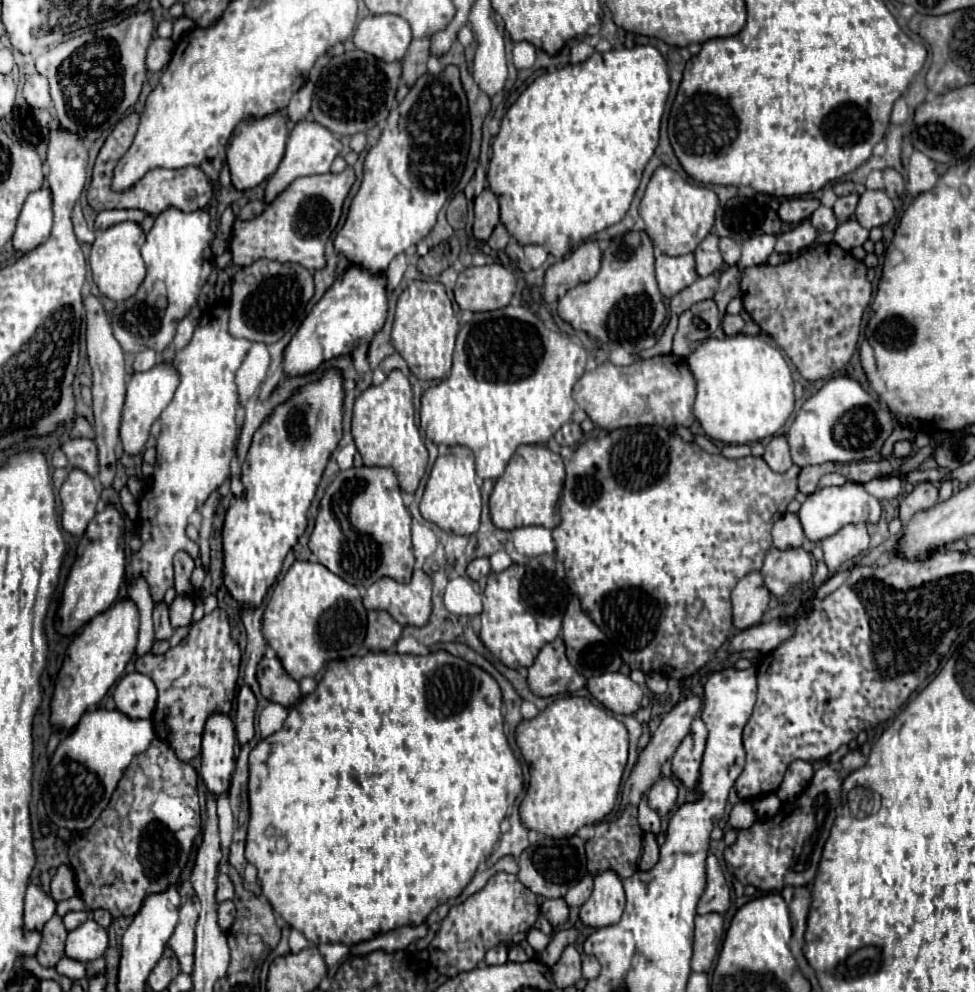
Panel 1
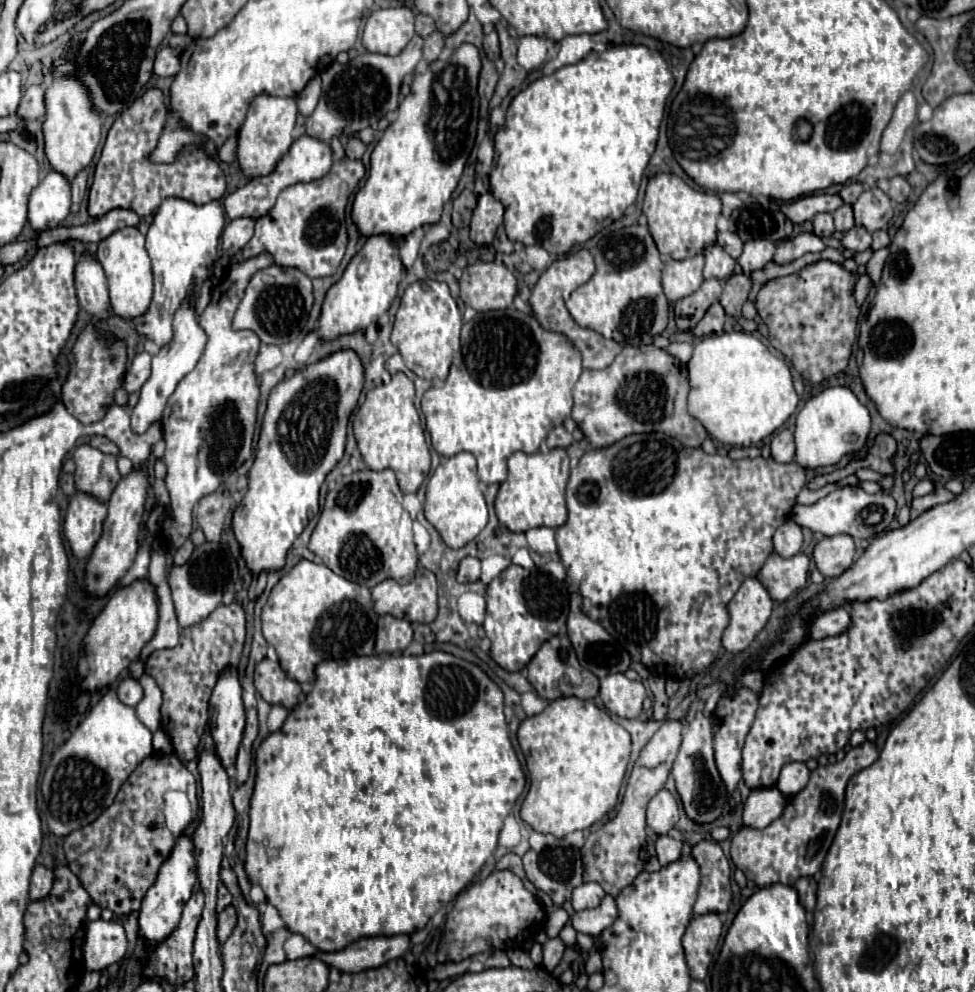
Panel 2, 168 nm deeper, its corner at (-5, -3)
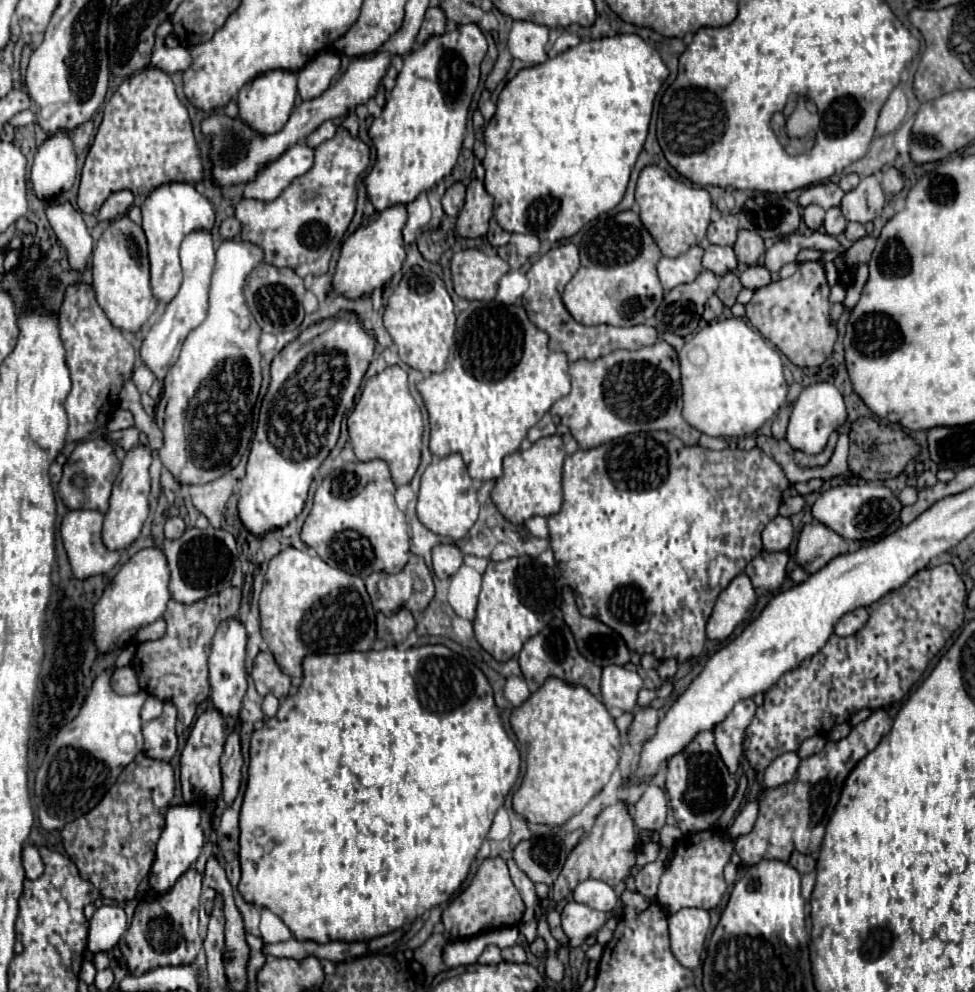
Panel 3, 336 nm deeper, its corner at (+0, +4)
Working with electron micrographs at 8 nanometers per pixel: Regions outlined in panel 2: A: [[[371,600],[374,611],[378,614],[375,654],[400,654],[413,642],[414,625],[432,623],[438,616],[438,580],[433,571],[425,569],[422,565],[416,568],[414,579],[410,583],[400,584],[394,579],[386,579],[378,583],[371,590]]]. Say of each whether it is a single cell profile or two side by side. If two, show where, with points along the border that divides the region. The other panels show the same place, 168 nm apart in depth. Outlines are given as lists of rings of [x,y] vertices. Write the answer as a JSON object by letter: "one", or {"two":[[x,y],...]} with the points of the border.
{"A":{"two":[[379,616],[391,614],[396,618],[405,618],[413,625]]}}

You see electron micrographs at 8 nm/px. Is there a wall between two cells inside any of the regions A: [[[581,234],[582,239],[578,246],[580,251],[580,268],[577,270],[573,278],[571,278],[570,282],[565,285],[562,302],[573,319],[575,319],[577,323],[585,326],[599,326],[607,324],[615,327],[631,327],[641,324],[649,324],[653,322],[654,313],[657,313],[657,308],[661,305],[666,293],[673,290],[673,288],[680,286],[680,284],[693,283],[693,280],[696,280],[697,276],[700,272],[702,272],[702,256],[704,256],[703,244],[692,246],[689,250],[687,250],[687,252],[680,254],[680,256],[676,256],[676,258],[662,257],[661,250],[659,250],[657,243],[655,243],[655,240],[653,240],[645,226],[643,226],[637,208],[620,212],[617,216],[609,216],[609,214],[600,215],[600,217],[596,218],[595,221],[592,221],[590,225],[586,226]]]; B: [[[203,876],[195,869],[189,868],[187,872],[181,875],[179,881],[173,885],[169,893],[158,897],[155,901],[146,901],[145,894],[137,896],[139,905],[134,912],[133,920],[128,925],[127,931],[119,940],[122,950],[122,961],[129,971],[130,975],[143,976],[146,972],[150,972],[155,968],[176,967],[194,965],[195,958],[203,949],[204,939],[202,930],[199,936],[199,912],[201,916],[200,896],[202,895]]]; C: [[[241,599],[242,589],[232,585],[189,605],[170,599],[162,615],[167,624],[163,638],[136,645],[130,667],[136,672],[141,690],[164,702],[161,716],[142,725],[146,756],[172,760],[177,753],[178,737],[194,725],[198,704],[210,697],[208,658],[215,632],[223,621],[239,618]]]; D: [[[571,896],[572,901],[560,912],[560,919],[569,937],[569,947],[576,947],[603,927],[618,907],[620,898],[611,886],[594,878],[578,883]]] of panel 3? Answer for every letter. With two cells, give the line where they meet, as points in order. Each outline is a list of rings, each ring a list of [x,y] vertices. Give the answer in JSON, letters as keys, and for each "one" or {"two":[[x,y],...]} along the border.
{"A":{"two":[[662,257],[656,263],[656,272],[665,293]]},"B":"one","C":{"two":[[164,703],[168,700],[176,709],[175,733],[178,736]]},"D":{"two":[[572,901],[579,901],[610,914]]}}

